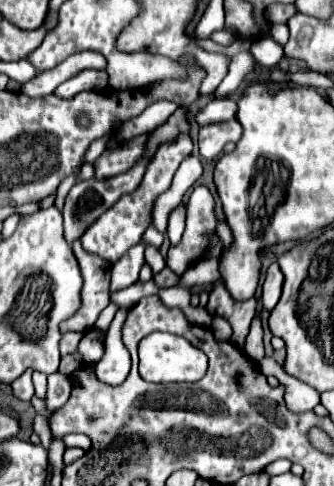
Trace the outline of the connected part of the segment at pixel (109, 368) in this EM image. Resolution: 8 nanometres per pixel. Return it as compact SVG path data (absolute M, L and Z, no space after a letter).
M118 309L106 333L106 353L96 365L96 377L106 385L120 385L130 373L130 353L122 343L122 327L126 317L128 309Z

